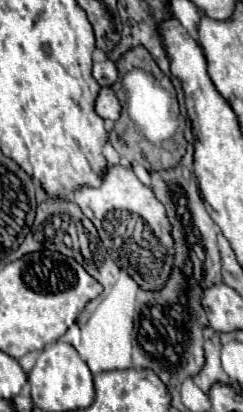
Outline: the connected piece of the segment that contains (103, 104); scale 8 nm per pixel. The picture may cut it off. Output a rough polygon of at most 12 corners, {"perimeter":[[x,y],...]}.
{"perimeter":[[101,88],[95,110],[101,118],[117,122],[121,116],[113,88]]}

